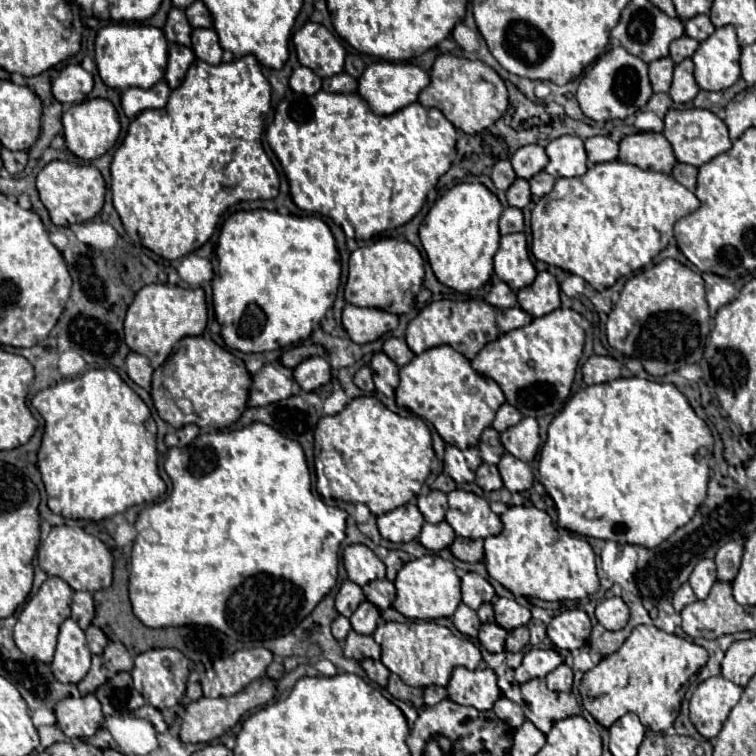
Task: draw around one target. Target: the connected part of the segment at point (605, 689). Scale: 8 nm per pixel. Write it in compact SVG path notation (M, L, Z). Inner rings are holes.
M639 625L619 651L603 657L597 667L583 675L579 685L583 707L607 729L625 713L635 713L645 727L661 733L669 729L679 715L683 685L697 675L705 663L707 651L693 641L665 633L653 625Z

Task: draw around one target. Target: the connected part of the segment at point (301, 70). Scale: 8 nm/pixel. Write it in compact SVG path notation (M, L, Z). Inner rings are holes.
M297 67L289 79L289 85L295 93L315 95L321 89L321 79L307 67Z

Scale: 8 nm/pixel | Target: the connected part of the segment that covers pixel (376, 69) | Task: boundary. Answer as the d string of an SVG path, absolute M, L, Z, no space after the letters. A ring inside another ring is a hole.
M377 61L369 65L359 79L359 95L369 103L371 111L377 115L391 115L417 101L419 93L429 85L429 75L413 63L389 63Z

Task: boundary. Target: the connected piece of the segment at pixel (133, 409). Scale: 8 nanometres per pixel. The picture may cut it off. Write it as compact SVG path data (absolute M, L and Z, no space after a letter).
M89 369L85 375L65 379L33 397L33 407L45 419L45 433L37 467L53 513L69 519L101 521L141 503L153 503L167 491L157 469L157 427L145 401L113 369Z

